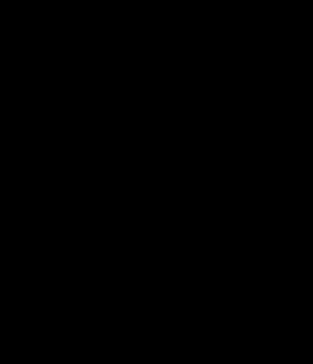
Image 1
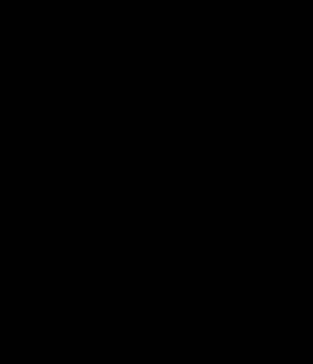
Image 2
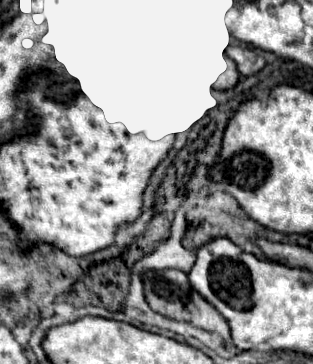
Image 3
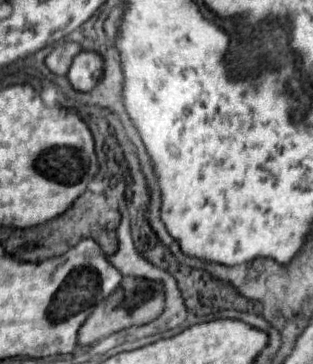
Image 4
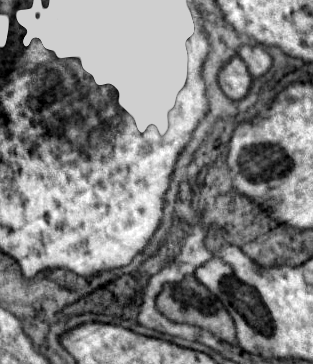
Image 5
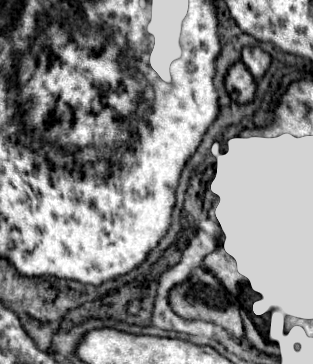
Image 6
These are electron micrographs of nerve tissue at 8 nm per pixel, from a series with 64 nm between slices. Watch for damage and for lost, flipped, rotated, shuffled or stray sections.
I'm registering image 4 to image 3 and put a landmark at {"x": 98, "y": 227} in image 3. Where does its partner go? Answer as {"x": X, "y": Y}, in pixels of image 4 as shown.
{"x": 208, "y": 226}

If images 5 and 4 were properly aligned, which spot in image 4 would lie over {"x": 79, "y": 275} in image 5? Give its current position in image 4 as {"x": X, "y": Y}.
{"x": 235, "y": 273}

